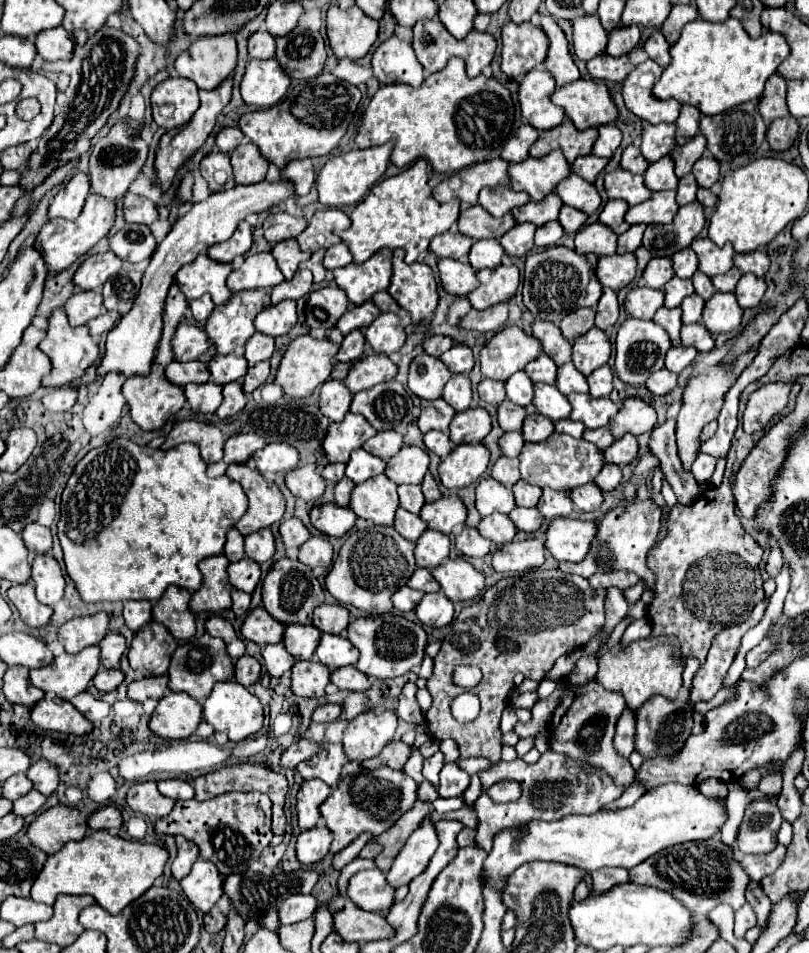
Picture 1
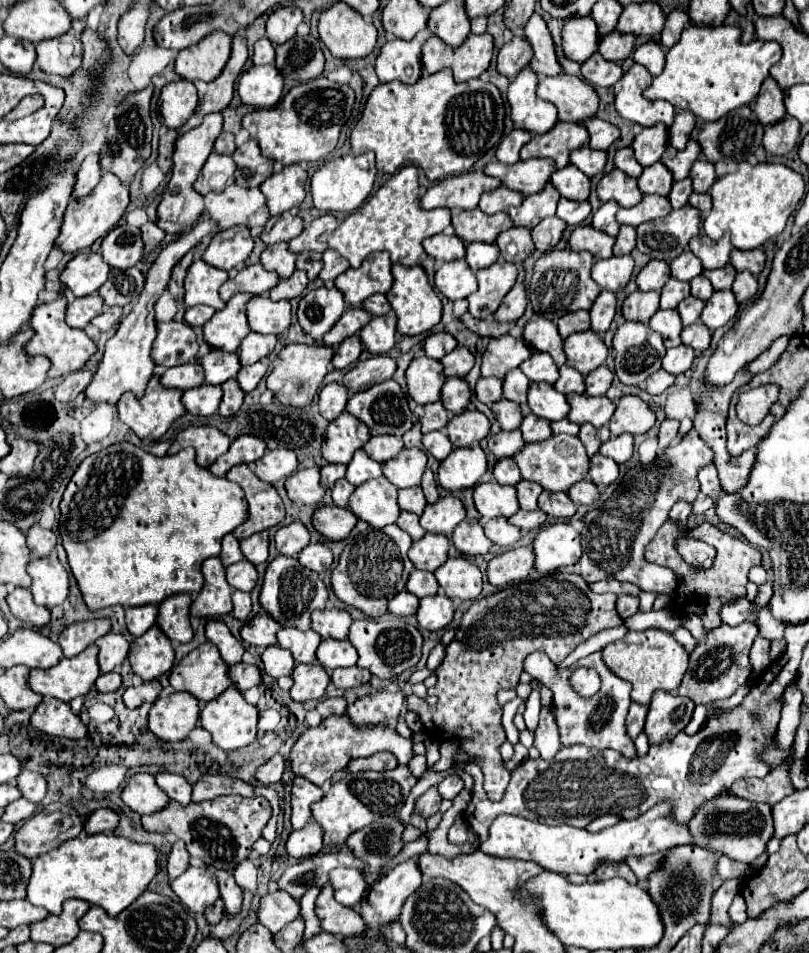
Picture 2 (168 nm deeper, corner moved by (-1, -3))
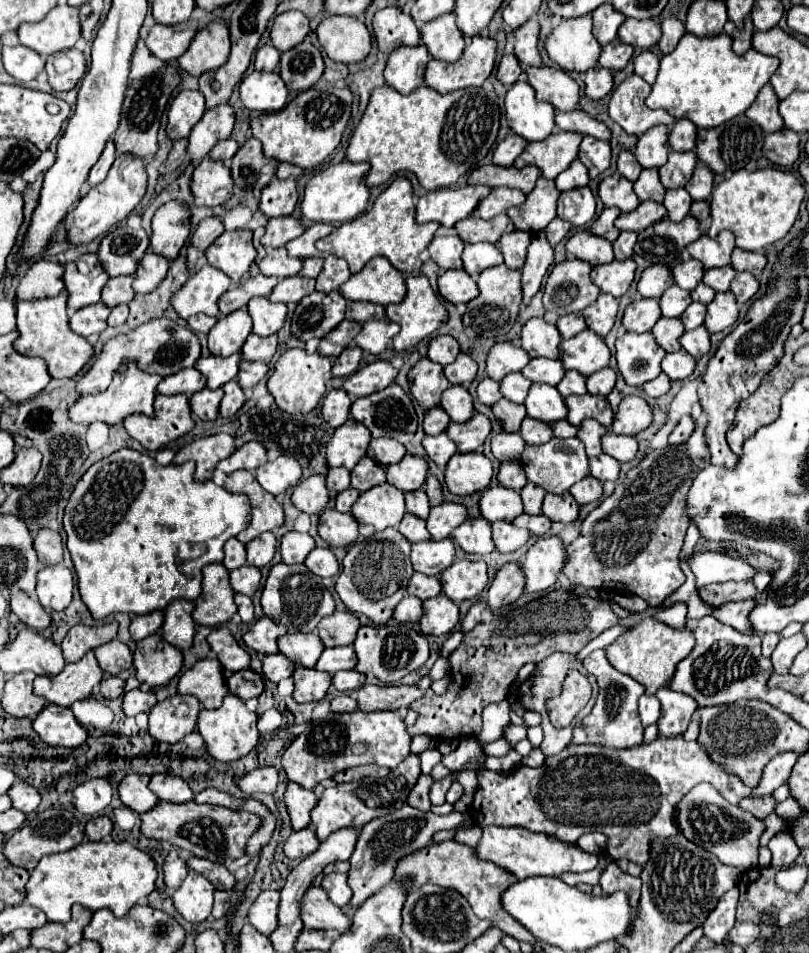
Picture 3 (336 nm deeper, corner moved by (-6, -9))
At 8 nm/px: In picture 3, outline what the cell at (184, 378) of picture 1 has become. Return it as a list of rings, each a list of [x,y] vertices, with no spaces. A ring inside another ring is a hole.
[[[181,369],[179,373],[165,377],[157,391],[161,391],[163,395],[177,395],[183,393],[187,397],[191,397],[193,393],[201,391],[205,387],[205,377],[197,371],[197,369]]]

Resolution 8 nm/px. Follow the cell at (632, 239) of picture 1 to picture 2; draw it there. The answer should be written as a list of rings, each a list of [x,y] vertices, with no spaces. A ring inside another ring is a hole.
[[[622,225],[618,235],[616,235],[616,243],[614,243],[614,255],[626,255],[636,247],[636,229],[630,225]]]

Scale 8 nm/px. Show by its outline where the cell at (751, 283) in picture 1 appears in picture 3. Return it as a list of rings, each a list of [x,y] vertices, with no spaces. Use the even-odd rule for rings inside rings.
[[[737,273],[735,281],[731,283],[731,291],[737,297],[739,305],[747,303],[757,293],[757,289],[759,289],[759,283],[751,273]]]

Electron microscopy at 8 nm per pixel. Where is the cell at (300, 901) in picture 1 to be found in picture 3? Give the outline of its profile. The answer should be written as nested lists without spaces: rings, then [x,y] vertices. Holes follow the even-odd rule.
[[[263,891],[249,909],[249,923],[265,935],[271,935],[279,923],[279,891]]]

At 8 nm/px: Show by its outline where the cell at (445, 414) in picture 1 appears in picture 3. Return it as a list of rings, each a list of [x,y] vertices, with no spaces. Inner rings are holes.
[[[435,407],[435,409],[429,409],[425,419],[423,419],[423,429],[427,435],[441,435],[447,431],[451,419],[447,417],[447,413],[441,409],[441,407]]]

